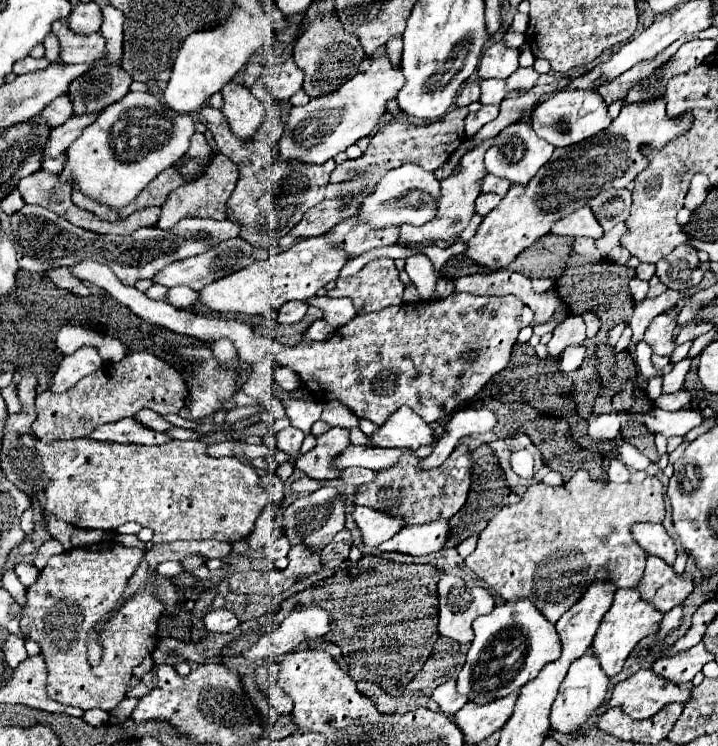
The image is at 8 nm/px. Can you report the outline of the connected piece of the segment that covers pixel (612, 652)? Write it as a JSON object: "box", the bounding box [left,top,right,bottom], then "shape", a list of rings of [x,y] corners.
{"box":[591,588,663,678],"shape":[[[621,588],[621,590],[617,590],[617,594],[613,596],[613,604],[607,610],[607,614],[605,614],[605,618],[601,622],[601,628],[595,634],[593,646],[591,646],[593,656],[599,660],[601,668],[605,670],[605,674],[609,678],[613,678],[613,676],[617,676],[621,672],[625,658],[629,656],[629,652],[635,648],[635,644],[641,638],[649,636],[651,632],[657,632],[657,626],[659,626],[661,618],[663,618],[663,614],[657,608],[653,608],[649,602],[643,600],[639,596],[637,588],[631,588],[631,590]]]}

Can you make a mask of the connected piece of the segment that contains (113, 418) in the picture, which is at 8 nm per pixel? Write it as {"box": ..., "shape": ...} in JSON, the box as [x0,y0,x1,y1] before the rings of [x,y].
{"box":[31,352,187,442],"shape":[[[135,352],[127,354],[119,364],[103,364],[101,370],[77,382],[71,390],[61,394],[37,394],[37,420],[31,428],[43,442],[81,438],[89,436],[101,424],[119,422],[121,418],[133,416],[143,408],[151,408],[159,414],[177,414],[185,406],[187,394],[185,380],[173,366],[149,352]]]}

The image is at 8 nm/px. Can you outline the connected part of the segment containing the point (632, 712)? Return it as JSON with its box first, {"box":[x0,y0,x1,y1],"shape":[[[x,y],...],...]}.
{"box":[609,670,691,720],"shape":[[[639,670],[613,688],[609,706],[621,704],[625,714],[642,720],[652,717],[673,702],[685,706],[689,698],[691,690],[683,690],[677,684],[671,684],[651,670]]]}

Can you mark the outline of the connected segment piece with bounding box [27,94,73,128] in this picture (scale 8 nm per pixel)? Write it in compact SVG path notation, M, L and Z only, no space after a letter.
M59 96L55 98L49 106L45 106L45 110L37 116L33 116L31 120L27 120L29 124L47 124L49 128L57 128L61 124L67 122L67 118L73 116L73 110L71 110L71 102L69 102L69 96Z

